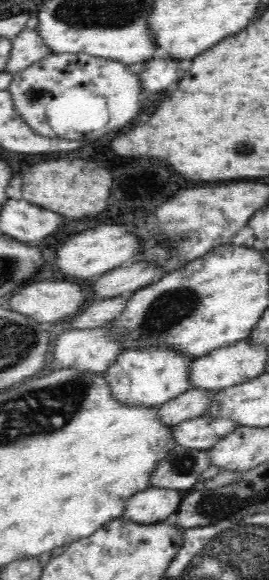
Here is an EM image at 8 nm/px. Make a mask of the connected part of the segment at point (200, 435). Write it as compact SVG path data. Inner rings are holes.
M198 417L172 428L170 439L174 446L206 451L234 429L234 423L230 421L210 421L206 417Z

